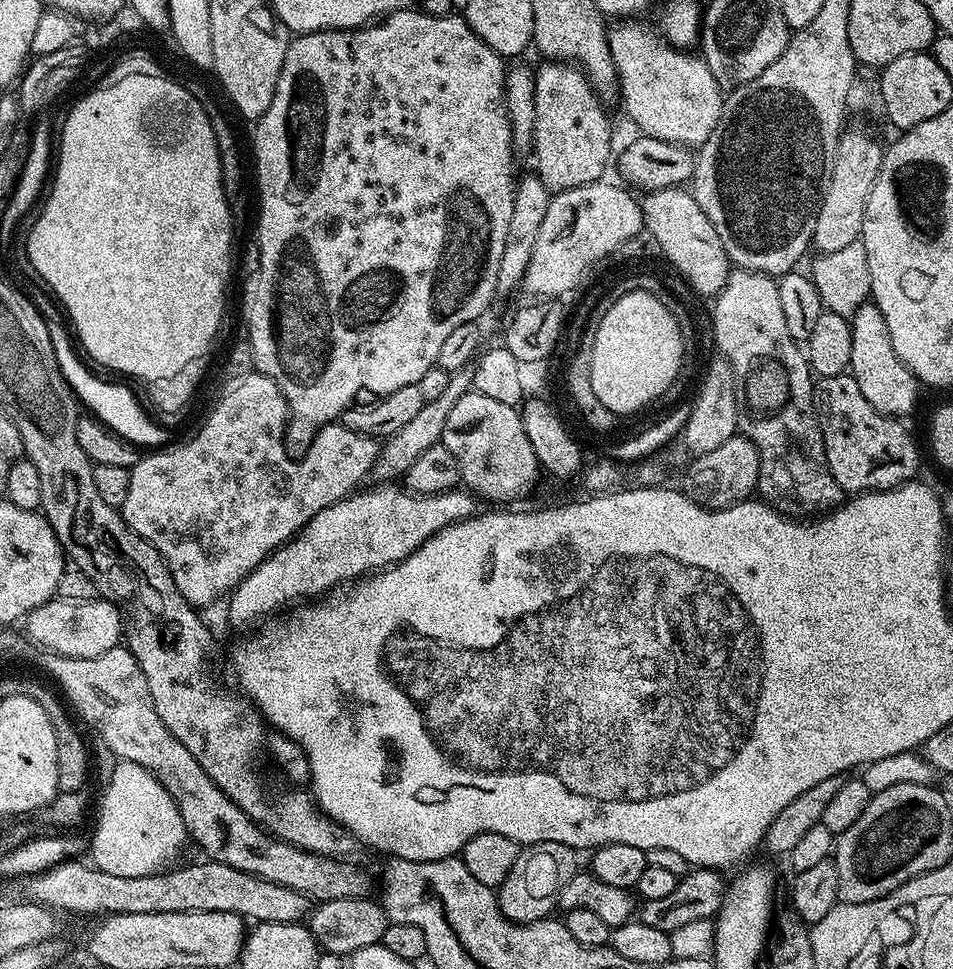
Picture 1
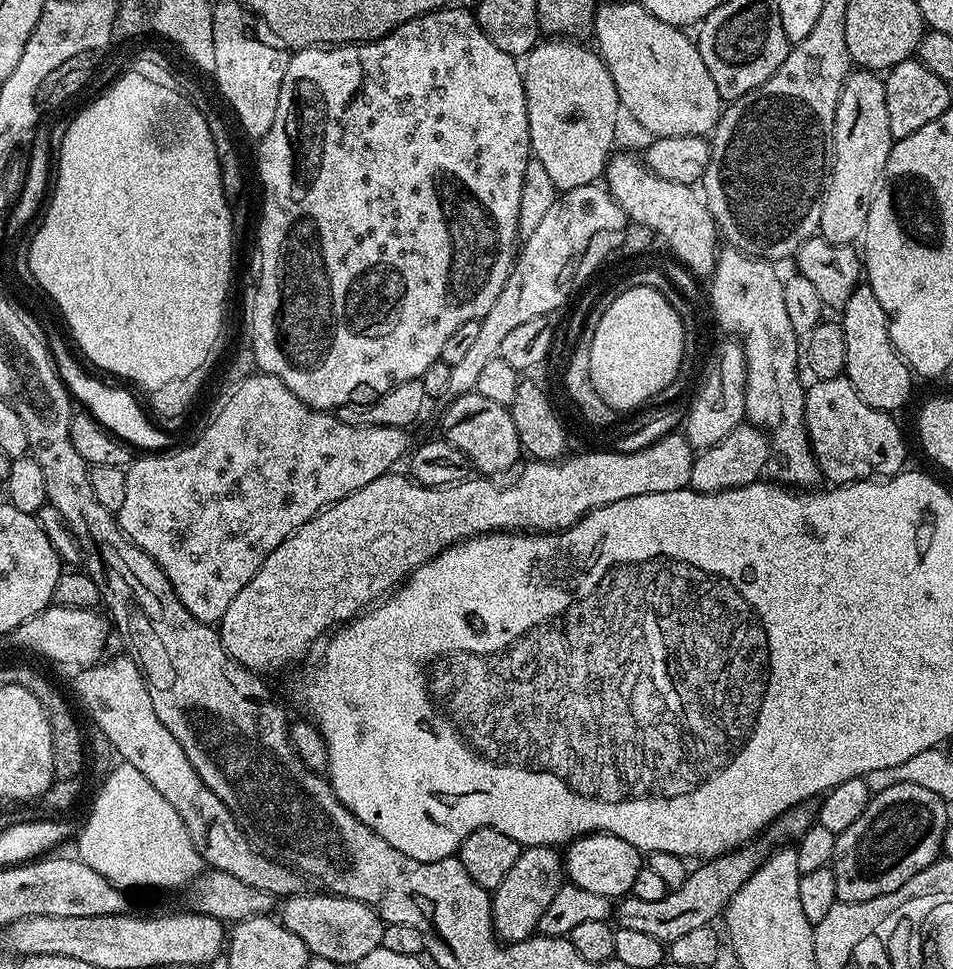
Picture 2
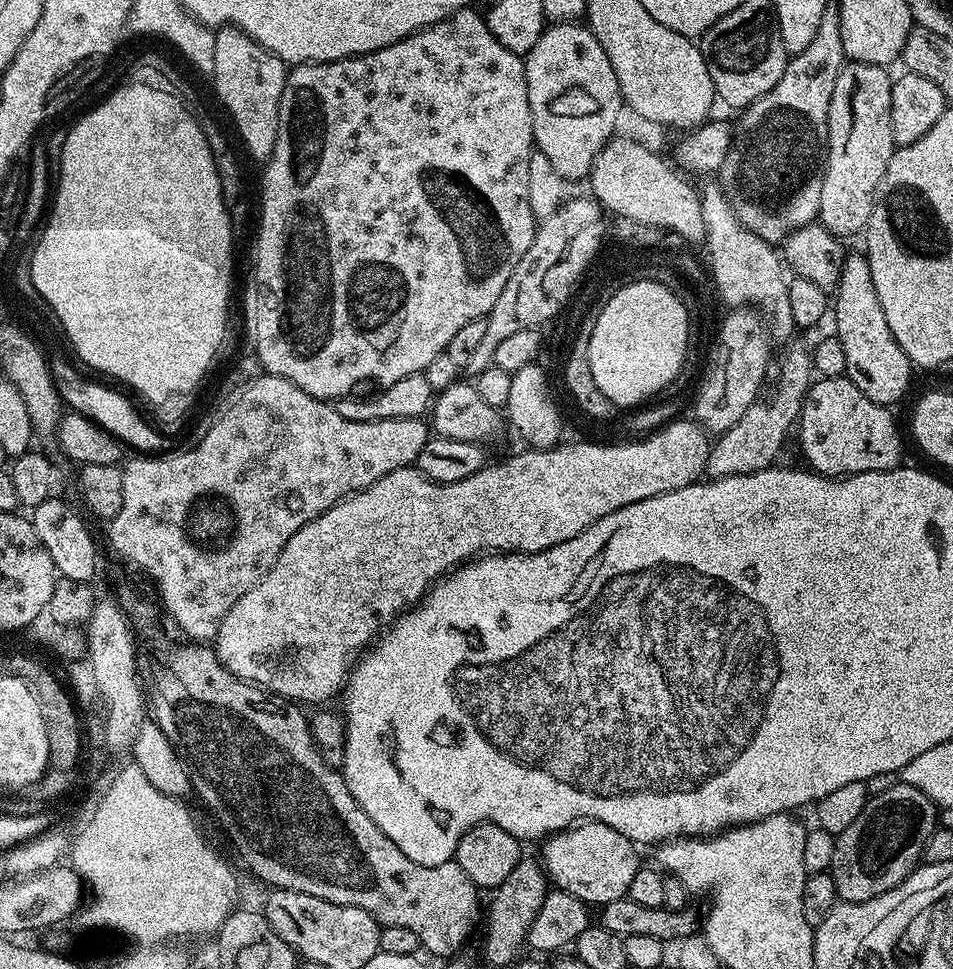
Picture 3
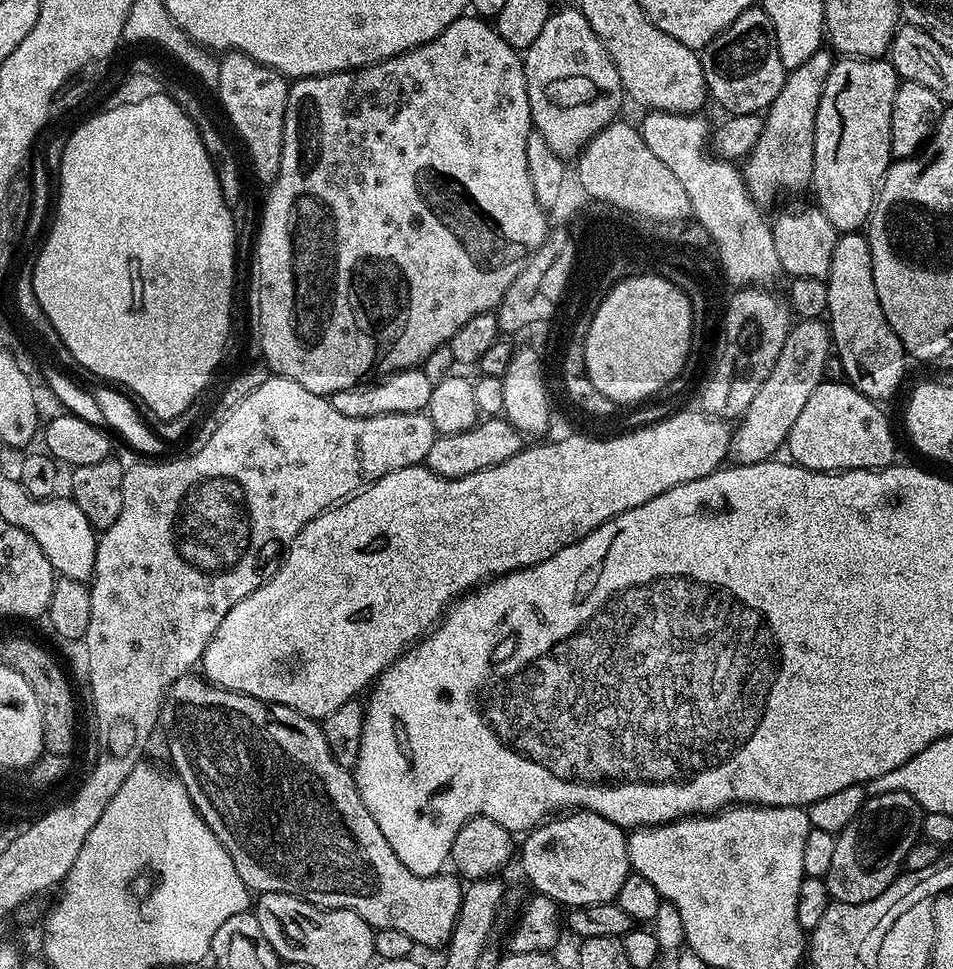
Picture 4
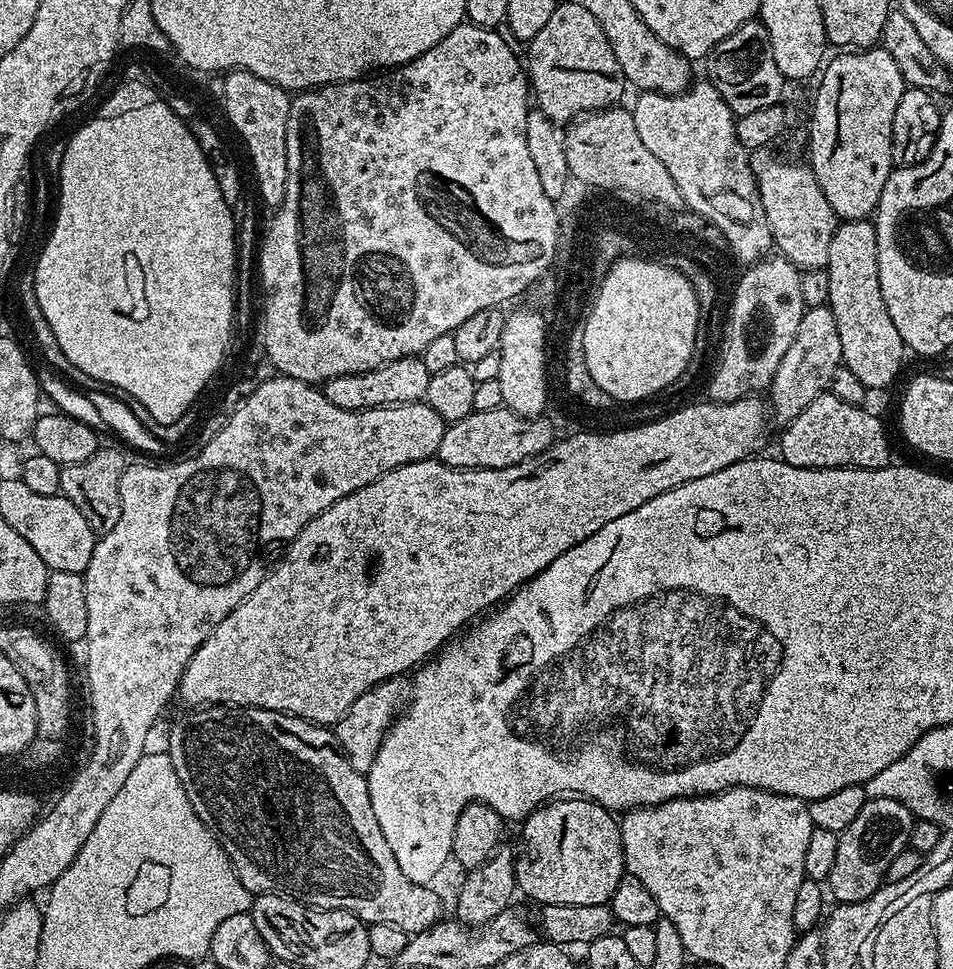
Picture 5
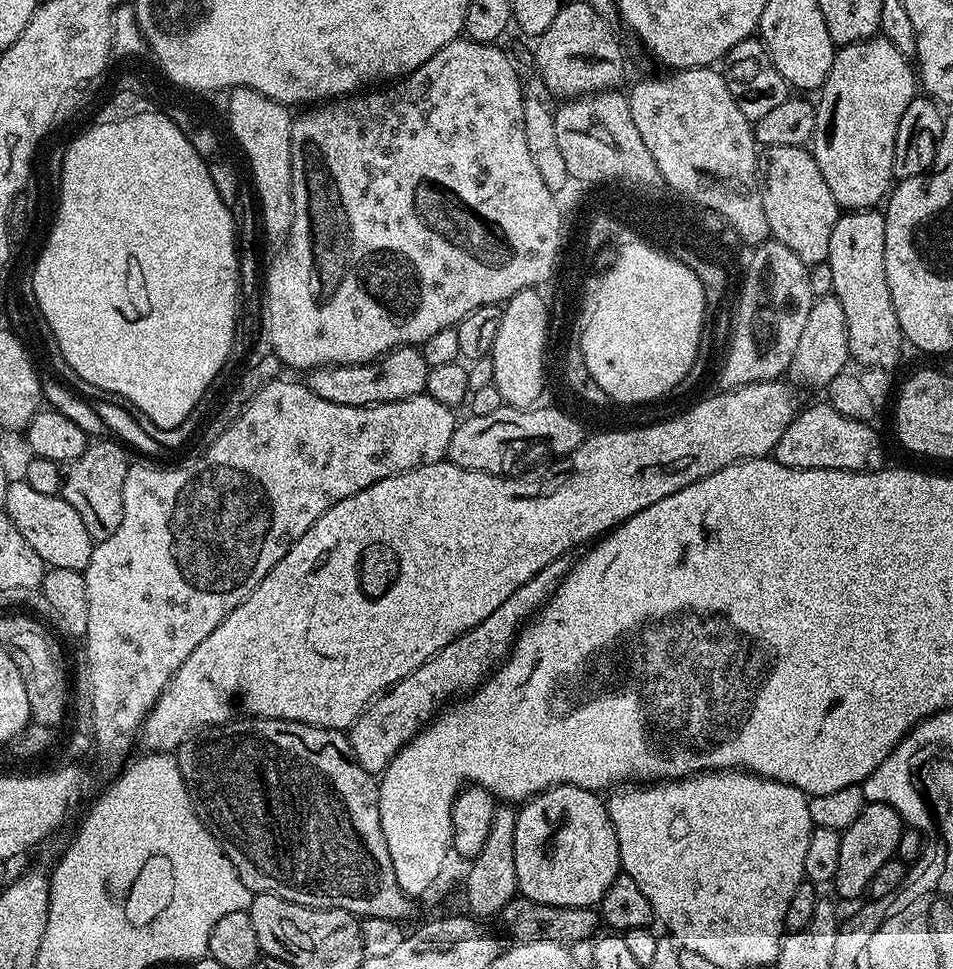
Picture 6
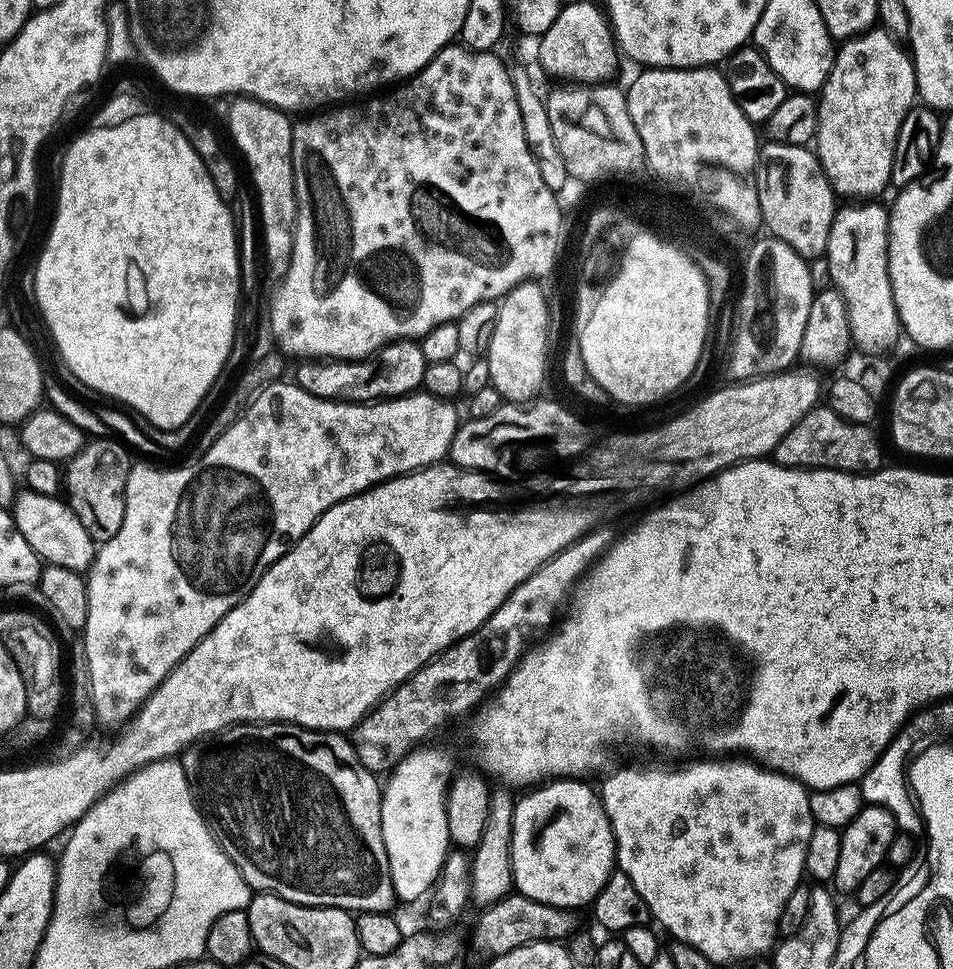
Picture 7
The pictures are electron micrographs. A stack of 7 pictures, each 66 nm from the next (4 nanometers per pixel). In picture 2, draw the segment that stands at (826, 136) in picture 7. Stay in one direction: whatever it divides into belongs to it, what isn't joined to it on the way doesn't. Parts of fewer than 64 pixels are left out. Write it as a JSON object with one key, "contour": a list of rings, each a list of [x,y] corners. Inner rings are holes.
{"contour":[[[856,70],[848,77],[838,98],[832,135],[830,175],[826,180],[819,235],[832,244],[855,245],[863,237],[872,195],[893,146],[890,118],[886,115],[883,79],[871,70]]]}

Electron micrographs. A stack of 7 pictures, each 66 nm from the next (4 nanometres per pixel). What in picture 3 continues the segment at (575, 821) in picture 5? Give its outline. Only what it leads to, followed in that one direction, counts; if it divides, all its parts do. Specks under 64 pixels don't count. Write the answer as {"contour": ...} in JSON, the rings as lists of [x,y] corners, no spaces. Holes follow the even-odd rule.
{"contour":[[[596,820],[580,822],[563,832],[554,832],[543,841],[542,847],[542,867],[547,879],[559,891],[574,894],[574,898],[589,906],[602,906],[627,896],[634,874],[638,874],[642,867],[642,860],[636,853],[639,852],[637,845],[626,838],[626,834],[618,834],[618,830]]]}

